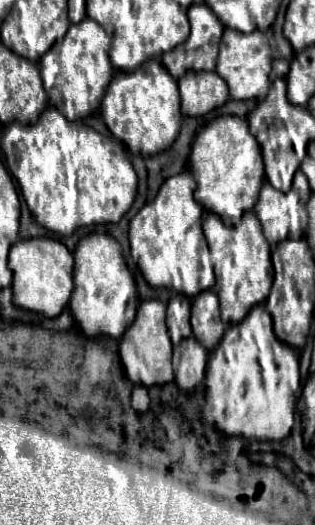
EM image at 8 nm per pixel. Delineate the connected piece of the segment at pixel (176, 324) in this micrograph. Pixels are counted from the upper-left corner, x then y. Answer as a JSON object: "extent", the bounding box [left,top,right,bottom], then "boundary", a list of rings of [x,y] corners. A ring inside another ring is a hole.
{"extent":[168,295,192,345],"boundary":[[[176,295],[168,303],[168,333],[174,345],[192,335],[190,327],[190,297]]]}

